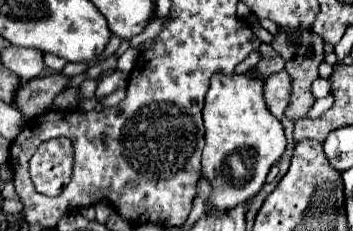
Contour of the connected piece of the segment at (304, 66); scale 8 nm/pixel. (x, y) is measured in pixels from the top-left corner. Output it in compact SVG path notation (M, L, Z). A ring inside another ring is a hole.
M298 28L292 34L288 34L286 30L278 30L278 34L274 36L274 40L270 44L286 60L284 70L292 78L292 92L290 92L290 104L286 108L286 116L290 120L304 118L308 114L308 110L312 108L312 104L314 104L310 84L318 78L318 64L324 60L324 40L318 34L314 34L312 30L308 30L308 28Z

